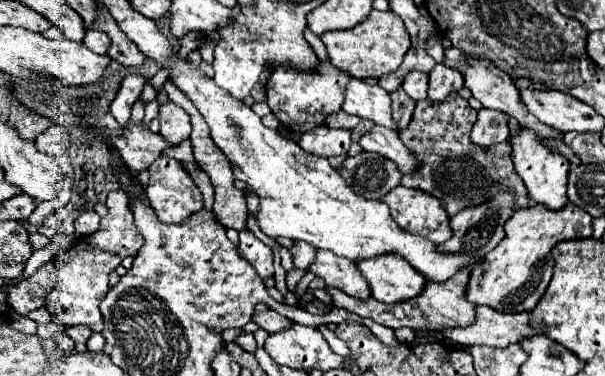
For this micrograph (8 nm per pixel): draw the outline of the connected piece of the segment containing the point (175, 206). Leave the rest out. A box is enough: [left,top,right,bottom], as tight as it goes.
[145,157,203,225]

